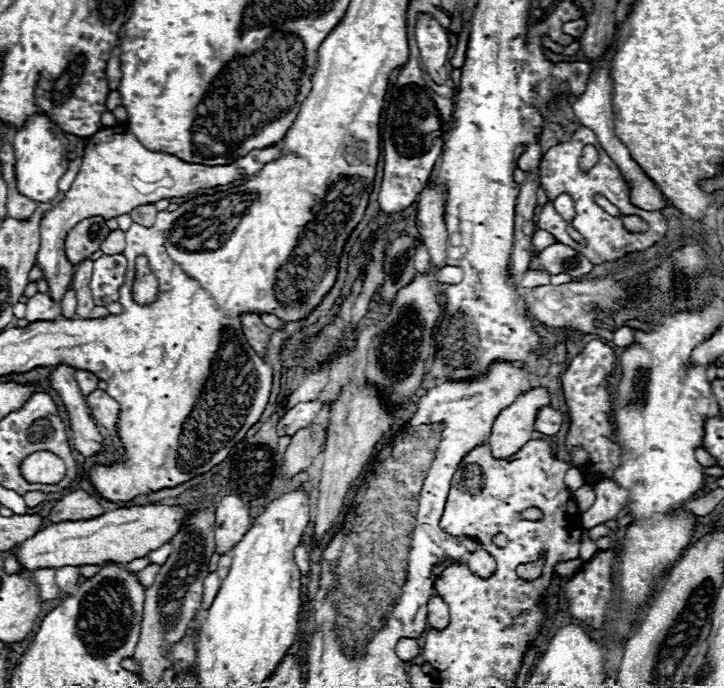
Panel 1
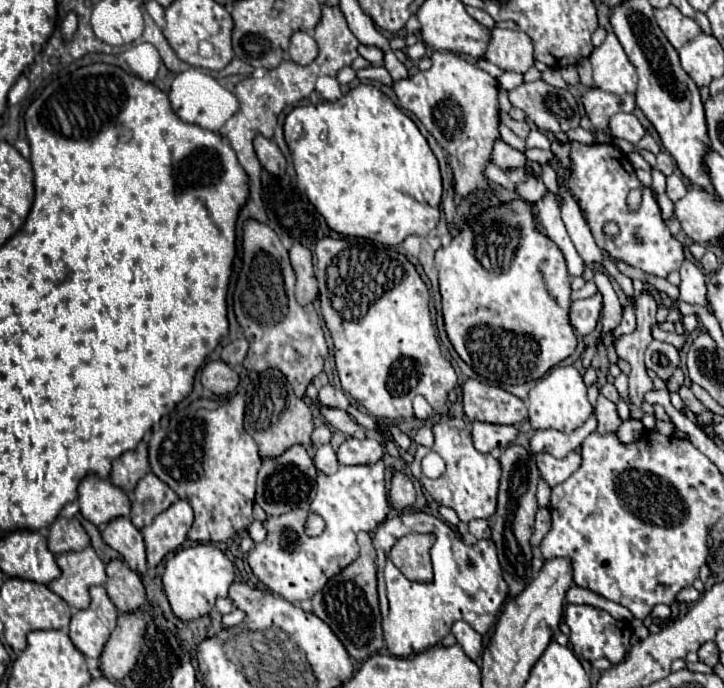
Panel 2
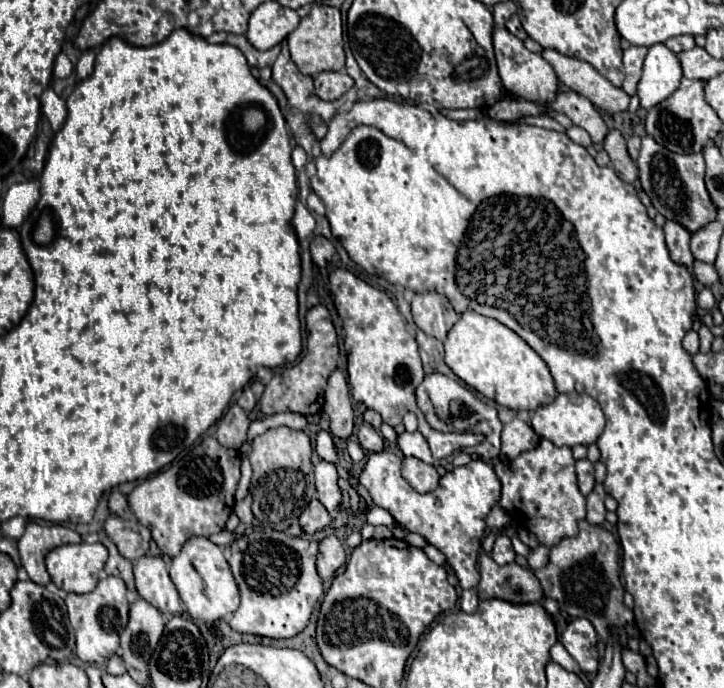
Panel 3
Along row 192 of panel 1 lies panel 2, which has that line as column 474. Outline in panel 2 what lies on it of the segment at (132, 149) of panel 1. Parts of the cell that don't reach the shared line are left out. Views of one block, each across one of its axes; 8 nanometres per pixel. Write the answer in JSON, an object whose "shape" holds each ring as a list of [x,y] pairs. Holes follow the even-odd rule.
{"shape":[[[432,52],[430,58],[432,58],[430,70],[418,72],[414,78],[398,80],[394,82],[392,88],[398,96],[400,106],[412,112],[426,126],[426,130],[436,138],[436,142],[448,152],[450,164],[454,170],[456,194],[466,196],[474,190],[486,190],[488,184],[482,170],[484,170],[484,164],[490,160],[494,140],[500,138],[498,134],[498,80],[456,52]]]}

